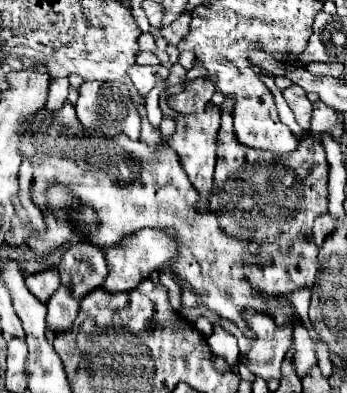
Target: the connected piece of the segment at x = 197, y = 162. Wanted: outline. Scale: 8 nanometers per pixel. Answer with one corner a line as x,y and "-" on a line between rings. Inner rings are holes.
208,104
206,110
200,112
200,114
178,114
176,130
168,138
168,146
178,154
184,172
188,174
190,182
194,184
194,188
198,190
200,196
208,196
212,192
214,166
216,166
216,136
218,136
218,128
220,128
220,110
214,104
-
202,140
208,142
208,144
202,146

